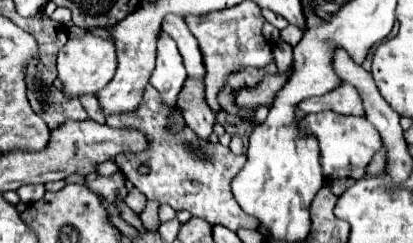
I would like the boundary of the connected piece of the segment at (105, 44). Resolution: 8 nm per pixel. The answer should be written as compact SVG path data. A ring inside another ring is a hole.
M86 32L80 38L70 38L58 54L58 78L64 82L64 94L80 96L80 94L96 94L102 90L114 76L118 68L118 54L116 54L116 40L96 36Z

